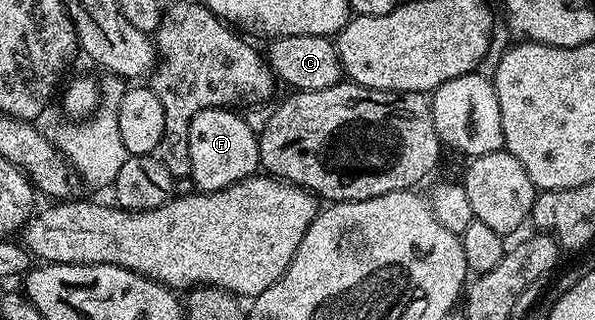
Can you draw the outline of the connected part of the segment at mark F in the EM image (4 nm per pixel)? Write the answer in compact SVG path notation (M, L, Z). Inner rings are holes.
M211 107L196 114L188 127L188 151L192 158L192 171L189 177L196 183L198 192L220 191L224 187L232 187L244 179L255 176L260 169L258 139L256 129L253 129L233 108Z

